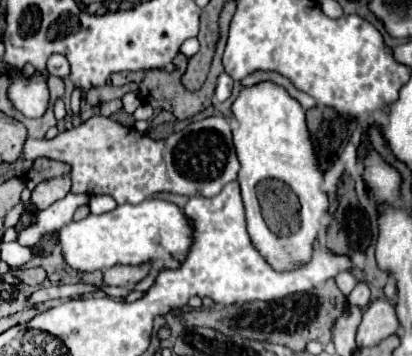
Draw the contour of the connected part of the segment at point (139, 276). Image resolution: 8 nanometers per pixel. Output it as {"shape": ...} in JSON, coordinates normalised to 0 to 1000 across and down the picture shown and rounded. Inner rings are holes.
{"shape":[[[282,744],[282,750],[252,761],[252,801],[325,806],[325,801],[335,801],[359,767],[364,767],[364,744],[340,744],[340,750]]]}

